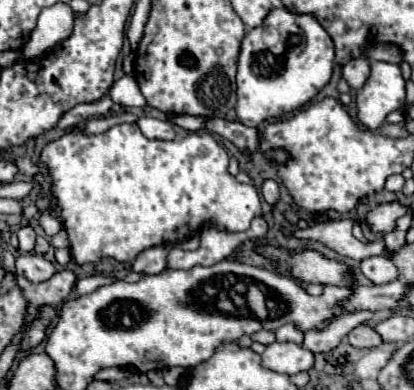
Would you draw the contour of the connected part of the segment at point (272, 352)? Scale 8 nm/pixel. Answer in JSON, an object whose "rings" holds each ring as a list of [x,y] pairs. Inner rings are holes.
{"rings":[[[273,342],[261,354],[263,366],[281,374],[307,372],[315,364],[315,354],[295,342]]]}

